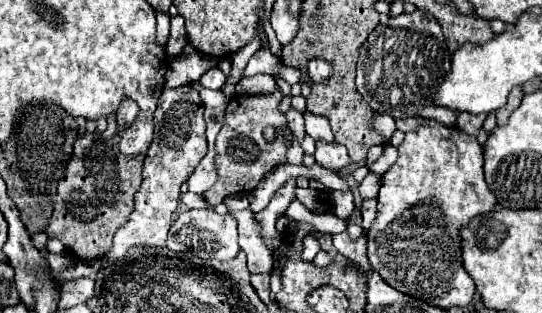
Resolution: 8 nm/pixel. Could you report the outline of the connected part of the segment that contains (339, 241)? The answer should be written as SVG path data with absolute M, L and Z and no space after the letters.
M347 231L336 234L332 238L334 248L344 254L353 264L364 272L370 270L370 264L367 258L367 238L366 234L357 240L350 240Z

